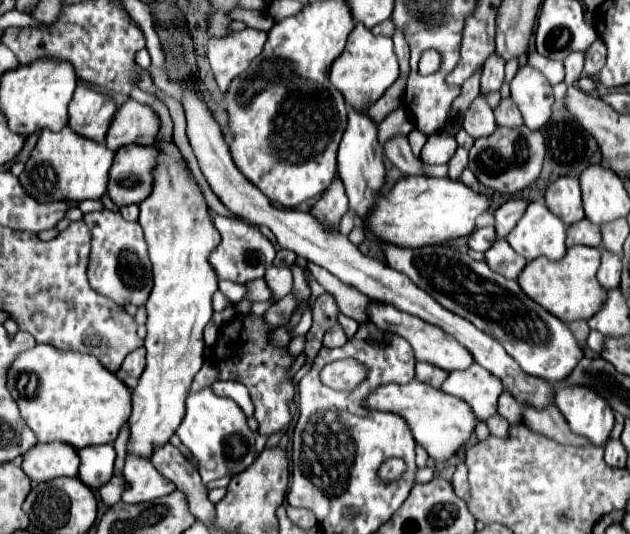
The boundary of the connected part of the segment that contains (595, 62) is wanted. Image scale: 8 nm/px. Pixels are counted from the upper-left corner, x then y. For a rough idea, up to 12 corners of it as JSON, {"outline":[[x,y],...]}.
{"outline":[[598,38],[584,54],[584,74],[596,76],[604,66],[604,42]]}

